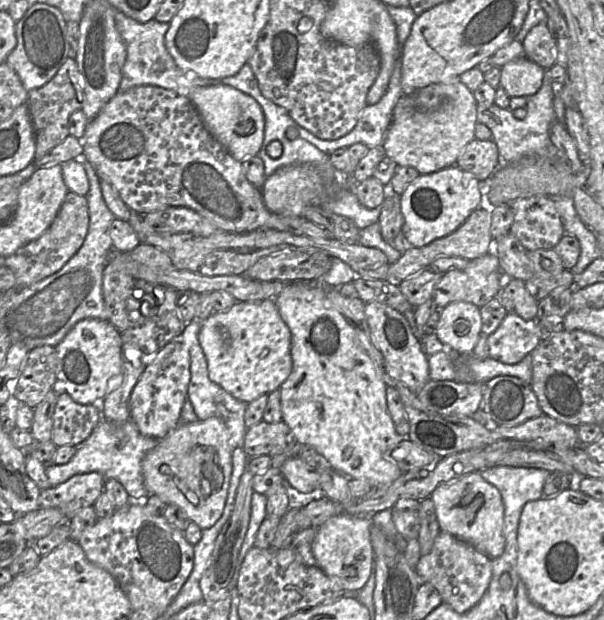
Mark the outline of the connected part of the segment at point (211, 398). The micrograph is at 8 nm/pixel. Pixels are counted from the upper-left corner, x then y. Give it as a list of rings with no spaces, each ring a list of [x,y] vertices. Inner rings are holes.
[[[197,319],[188,322],[182,335],[173,340],[180,341],[190,355],[191,379],[188,387],[188,398],[185,400],[181,411],[180,423],[187,424],[197,422],[198,420],[203,421],[210,417],[217,417],[225,423],[229,431],[231,447],[233,449],[243,447],[243,441],[247,433],[247,427],[245,425],[247,404],[236,399],[209,379],[206,357],[198,340],[201,325],[202,321]]]

